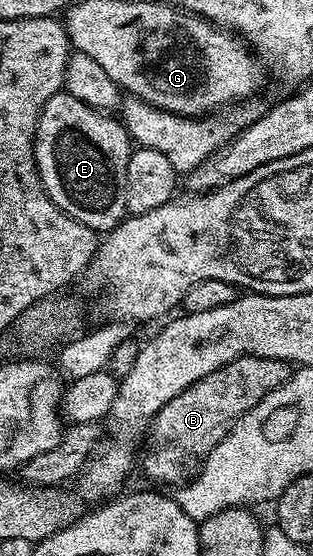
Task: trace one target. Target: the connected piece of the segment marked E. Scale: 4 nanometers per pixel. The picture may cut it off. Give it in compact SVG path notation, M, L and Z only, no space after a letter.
M62 89L41 111L33 152L46 193L75 221L108 233L126 218L125 182L131 150L129 132L120 118L83 105Z

